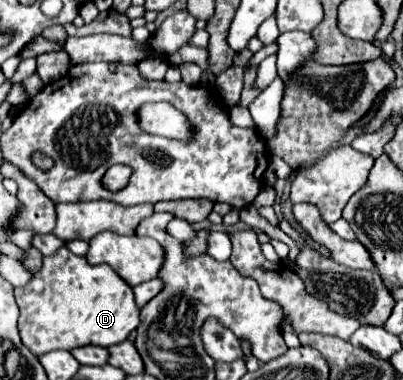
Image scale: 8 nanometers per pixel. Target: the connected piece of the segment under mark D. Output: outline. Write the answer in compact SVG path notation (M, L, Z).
M60 247L54 255L42 259L42 269L30 279L28 287L18 289L16 303L20 307L20 319L18 329L22 343L38 357L42 353L54 351L54 349L74 349L84 345L100 345L100 347L112 347L122 343L130 331L138 327L138 315L140 309L134 303L132 289L110 269L108 265L92 267L84 257L78 257L70 253L66 247Z

